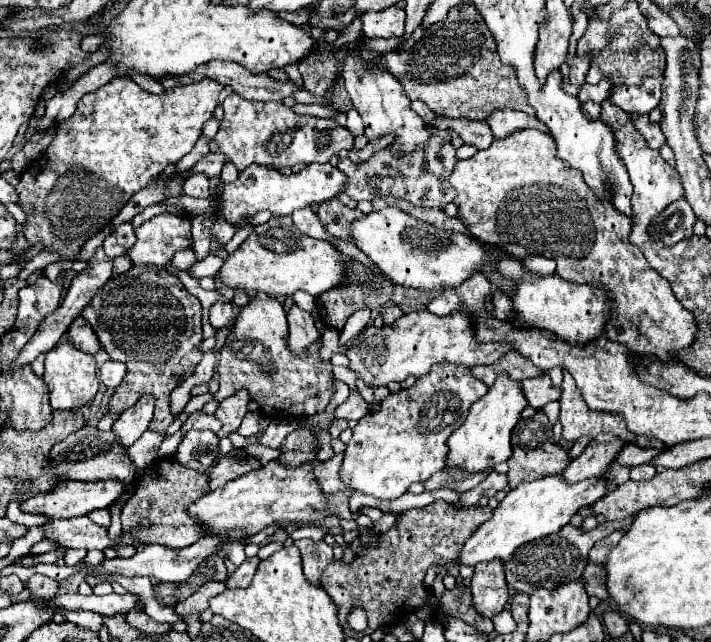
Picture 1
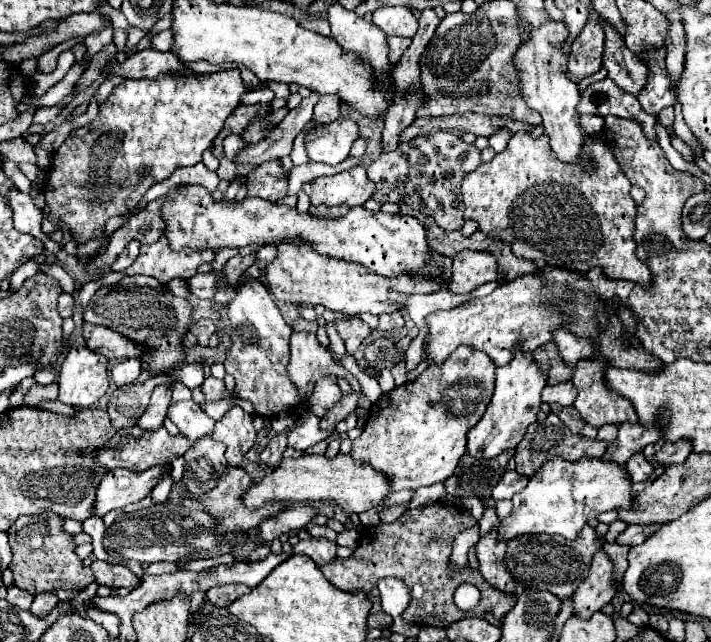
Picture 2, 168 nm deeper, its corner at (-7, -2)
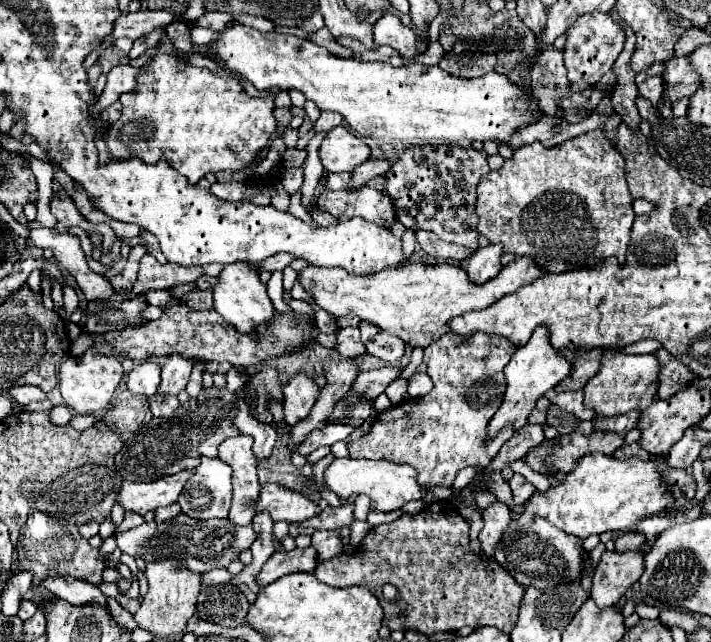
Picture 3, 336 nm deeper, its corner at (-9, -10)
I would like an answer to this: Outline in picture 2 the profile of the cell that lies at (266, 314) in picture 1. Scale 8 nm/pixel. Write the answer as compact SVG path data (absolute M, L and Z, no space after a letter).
M248 279L238 285L238 295L228 303L228 317L232 323L230 333L230 349L226 353L226 373L236 379L236 395L252 401L256 415L274 419L282 413L290 413L296 409L300 401L300 393L296 385L288 377L288 361L290 361L290 335L292 329L284 321L280 309L272 301L266 285L258 279Z

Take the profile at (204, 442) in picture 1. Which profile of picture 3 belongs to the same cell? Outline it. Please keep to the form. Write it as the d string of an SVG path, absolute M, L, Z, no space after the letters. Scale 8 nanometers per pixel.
M202 457L196 473L188 479L178 503L182 513L194 519L228 517L230 509L230 467L220 459Z

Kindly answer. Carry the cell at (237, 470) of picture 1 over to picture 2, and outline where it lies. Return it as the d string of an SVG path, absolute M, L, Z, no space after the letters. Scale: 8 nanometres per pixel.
M288 429L282 431L278 437L274 437L274 439L264 447L264 451L260 453L260 465L262 465L262 467L270 467L270 469L278 467L278 463L280 463L280 459L282 459L282 453L284 453L284 449L286 449L286 435L288 435Z

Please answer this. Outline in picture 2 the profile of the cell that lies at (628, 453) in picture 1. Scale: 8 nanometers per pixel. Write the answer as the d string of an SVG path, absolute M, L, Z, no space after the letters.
M664 443L664 447L654 455L654 459L658 463L662 463L664 467L674 465L674 463L684 463L690 455L690 447L688 443Z

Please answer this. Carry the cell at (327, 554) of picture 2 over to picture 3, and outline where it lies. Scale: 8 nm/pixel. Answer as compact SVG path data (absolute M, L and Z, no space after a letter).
M314 531L312 545L318 551L318 559L332 559L334 553L342 553L342 541L340 531Z

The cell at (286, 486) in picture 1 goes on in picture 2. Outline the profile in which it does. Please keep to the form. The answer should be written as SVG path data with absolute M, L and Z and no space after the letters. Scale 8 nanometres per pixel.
M338 453L334 459L324 455L302 455L298 459L282 459L270 475L266 475L260 483L252 483L252 487L242 493L242 503L248 509L258 509L276 501L318 503L332 499L332 503L336 503L346 515L352 515L374 509L388 493L388 481L384 475L378 475L378 471L372 471L366 463L352 461L350 455Z

